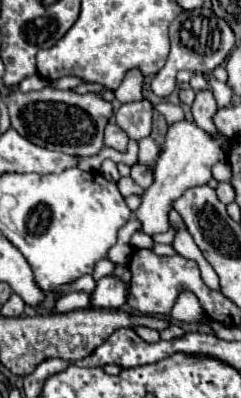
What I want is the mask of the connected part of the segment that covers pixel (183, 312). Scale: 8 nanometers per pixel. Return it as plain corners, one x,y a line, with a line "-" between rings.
182,292
176,300
170,316
180,322
198,322
204,318
204,312
200,308
198,298
192,292

